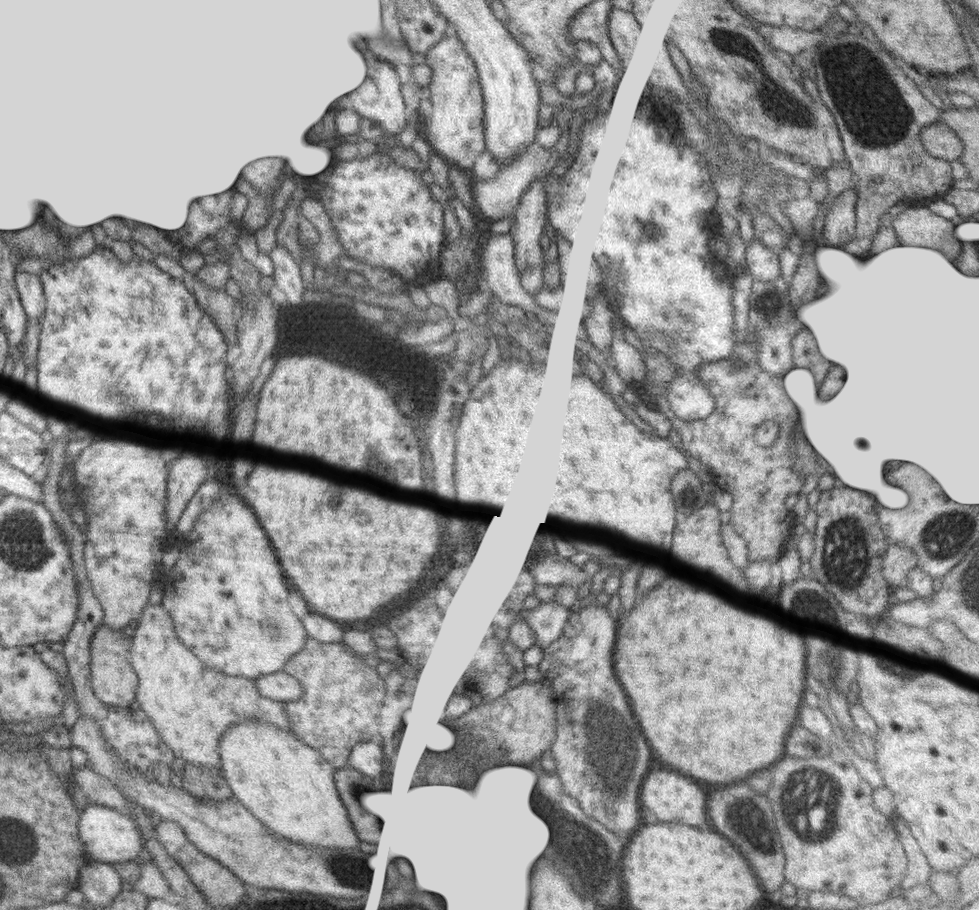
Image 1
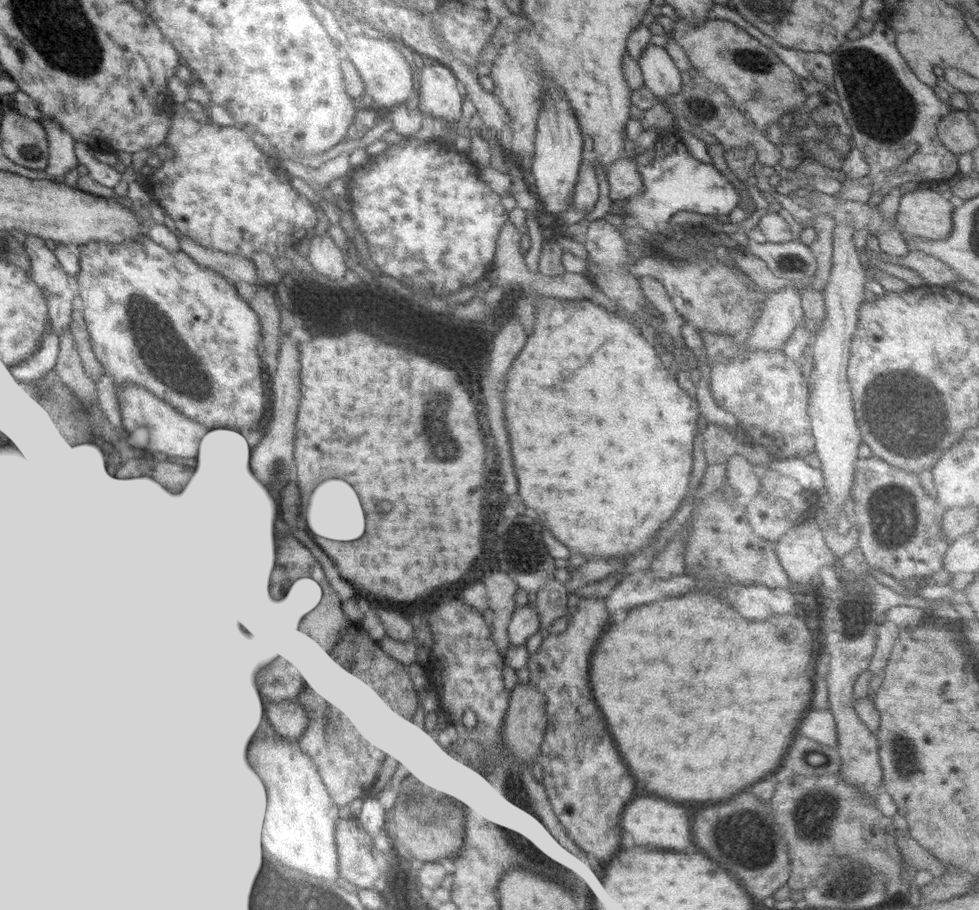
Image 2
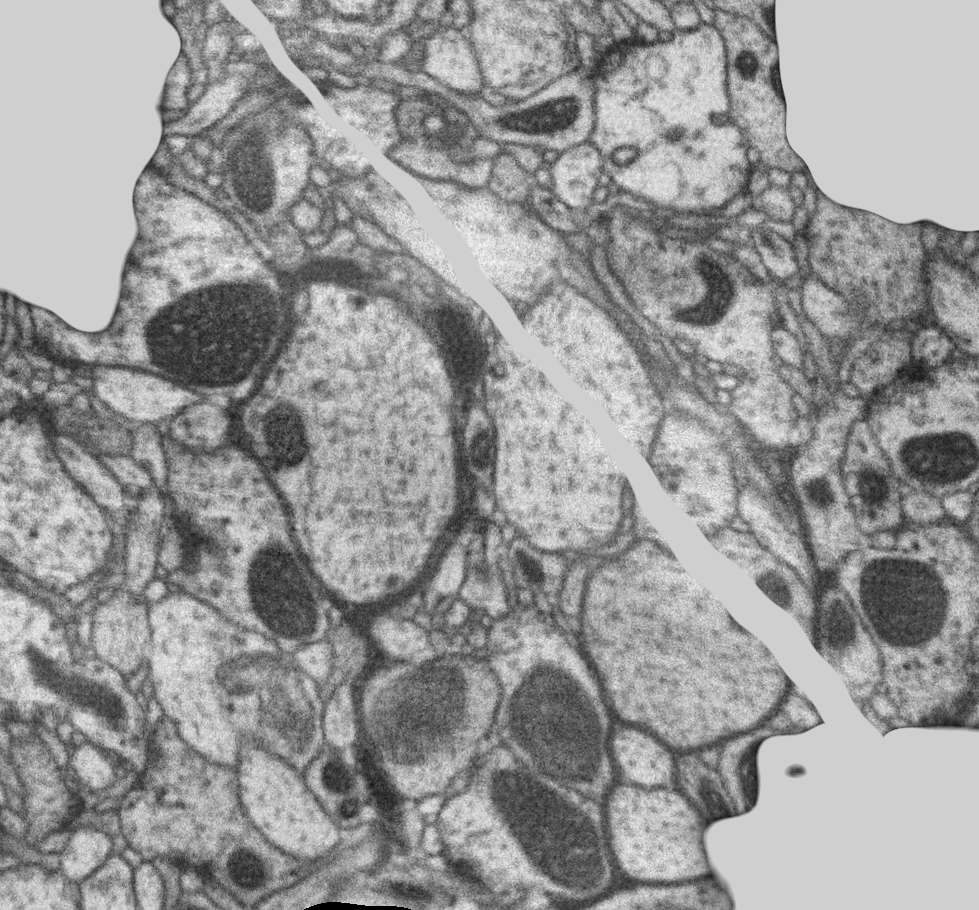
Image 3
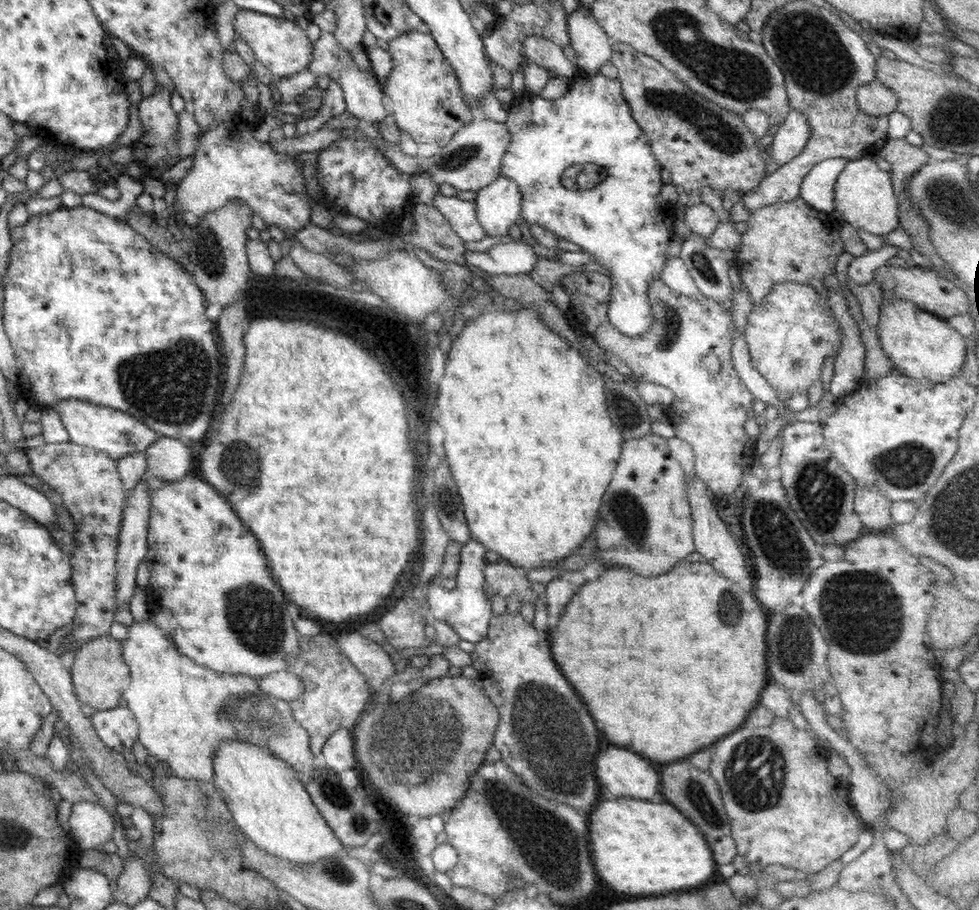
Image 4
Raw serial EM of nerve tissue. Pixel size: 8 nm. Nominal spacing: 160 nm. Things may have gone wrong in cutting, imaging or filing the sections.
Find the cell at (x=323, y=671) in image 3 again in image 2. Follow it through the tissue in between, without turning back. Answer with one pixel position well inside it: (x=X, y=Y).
(x=289, y=718)

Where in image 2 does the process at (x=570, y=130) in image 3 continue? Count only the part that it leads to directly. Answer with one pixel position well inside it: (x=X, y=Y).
(x=625, y=182)

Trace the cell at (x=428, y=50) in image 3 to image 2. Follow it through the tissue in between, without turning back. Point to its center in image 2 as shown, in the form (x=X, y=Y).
(x=440, y=96)

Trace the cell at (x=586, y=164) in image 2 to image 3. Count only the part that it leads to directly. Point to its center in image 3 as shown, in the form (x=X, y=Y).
(x=577, y=171)

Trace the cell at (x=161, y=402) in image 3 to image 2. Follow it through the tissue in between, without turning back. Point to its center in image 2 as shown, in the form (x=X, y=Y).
(x=159, y=428)

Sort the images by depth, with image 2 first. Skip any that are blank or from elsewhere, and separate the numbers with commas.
2, 1, 4, 3

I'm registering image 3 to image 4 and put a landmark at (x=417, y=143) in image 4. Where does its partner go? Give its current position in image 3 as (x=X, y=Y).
(x=508, y=90)

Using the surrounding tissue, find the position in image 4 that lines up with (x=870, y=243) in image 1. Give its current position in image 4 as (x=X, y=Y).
(x=798, y=192)

